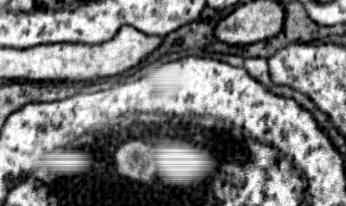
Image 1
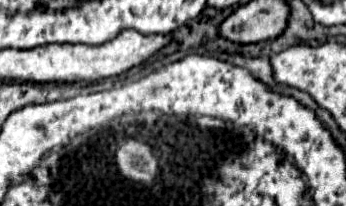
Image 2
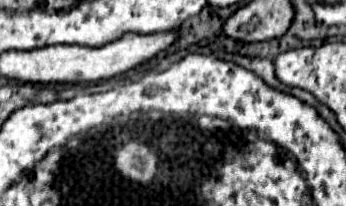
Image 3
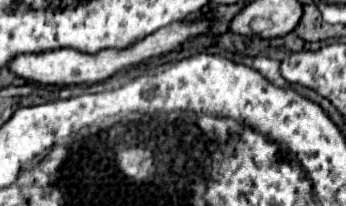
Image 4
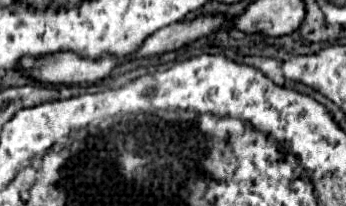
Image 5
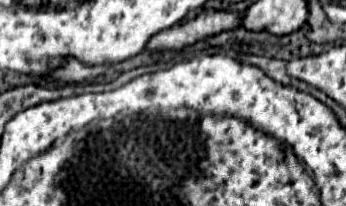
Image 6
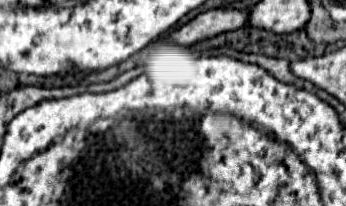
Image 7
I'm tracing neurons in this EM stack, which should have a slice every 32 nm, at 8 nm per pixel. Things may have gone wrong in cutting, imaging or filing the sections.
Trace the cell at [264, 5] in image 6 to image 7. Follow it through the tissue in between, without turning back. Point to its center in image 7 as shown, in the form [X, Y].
[284, 11]

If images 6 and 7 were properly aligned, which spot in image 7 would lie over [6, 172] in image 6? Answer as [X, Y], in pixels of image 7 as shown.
[6, 172]

